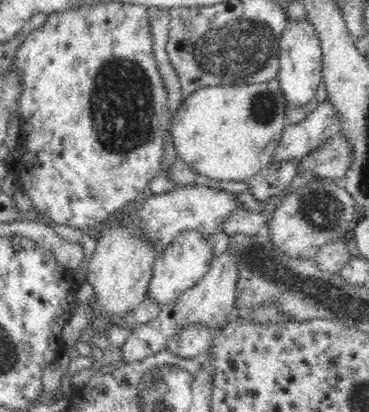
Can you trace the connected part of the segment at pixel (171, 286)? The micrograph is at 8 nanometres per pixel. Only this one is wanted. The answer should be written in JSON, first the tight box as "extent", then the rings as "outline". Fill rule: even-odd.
{"extent":[148,232,215,307],"outline":[[[186,232],[183,236],[177,237],[165,251],[157,255],[154,261],[148,297],[161,307],[175,301],[209,271],[211,260],[215,257],[211,249],[209,238],[201,236],[199,232]]]}

